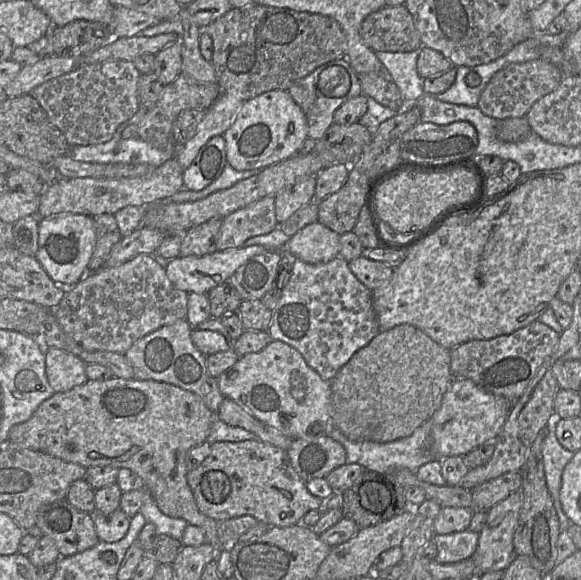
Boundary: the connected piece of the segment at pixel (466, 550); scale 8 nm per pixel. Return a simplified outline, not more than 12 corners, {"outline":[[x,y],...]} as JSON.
{"outline":[[465,531],[438,535],[437,563],[470,558],[479,533]]}

